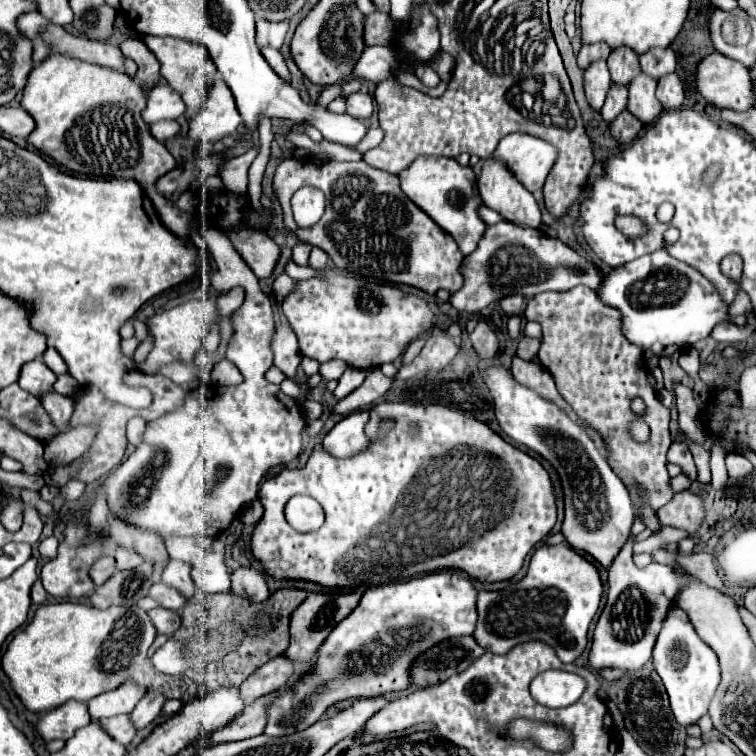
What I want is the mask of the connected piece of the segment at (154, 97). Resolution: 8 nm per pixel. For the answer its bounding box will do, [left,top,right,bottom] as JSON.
[144,84,186,124]

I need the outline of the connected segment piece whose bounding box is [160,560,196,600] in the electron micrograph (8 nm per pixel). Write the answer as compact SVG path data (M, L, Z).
M170 560L168 566L164 568L162 572L162 578L160 578L162 584L168 584L172 588L176 588L184 598L192 598L194 594L194 582L190 580L190 566L184 564L184 562L178 562L178 560Z

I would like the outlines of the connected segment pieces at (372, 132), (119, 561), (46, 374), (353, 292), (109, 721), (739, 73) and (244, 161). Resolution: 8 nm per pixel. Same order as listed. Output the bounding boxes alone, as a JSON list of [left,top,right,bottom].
[[356,128,384,152],[114,548,144,572],[18,358,56,398],[282,248,438,370],[100,716,136,746],[696,52,752,112],[220,148,258,192]]

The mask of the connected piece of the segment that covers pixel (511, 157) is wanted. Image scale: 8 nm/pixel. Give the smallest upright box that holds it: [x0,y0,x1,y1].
[494,134,558,192]

